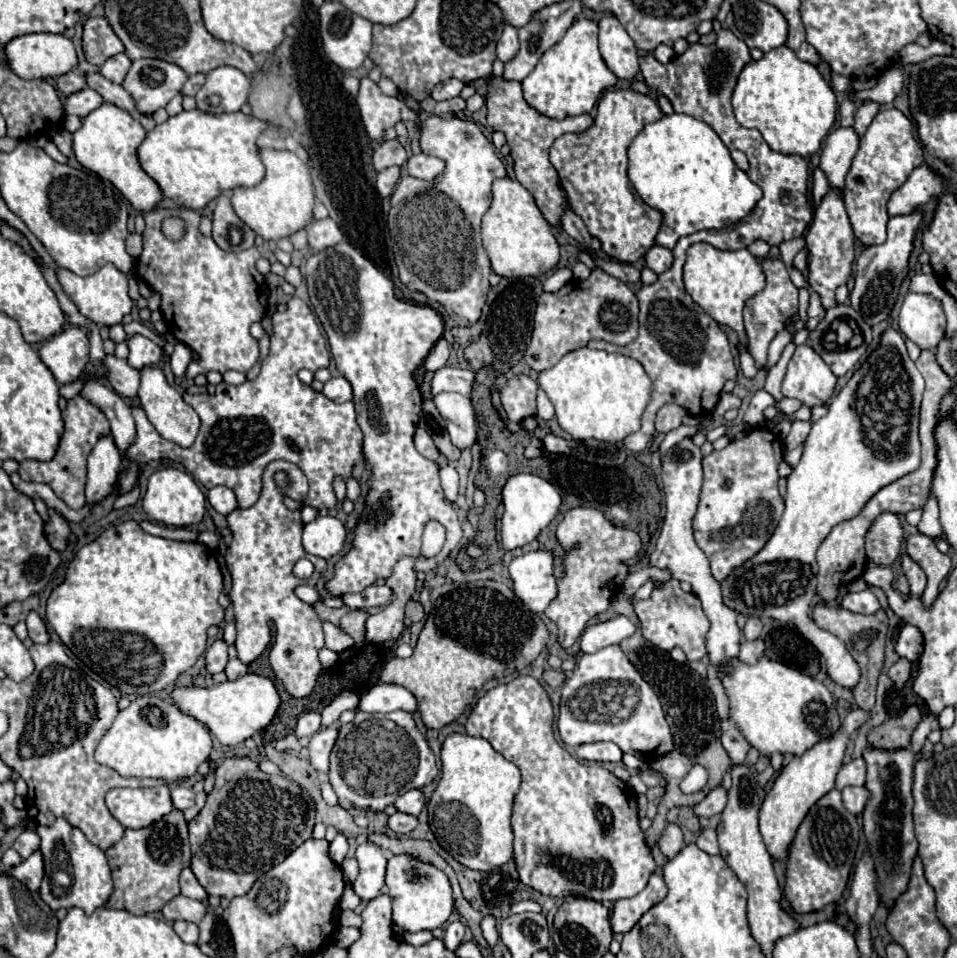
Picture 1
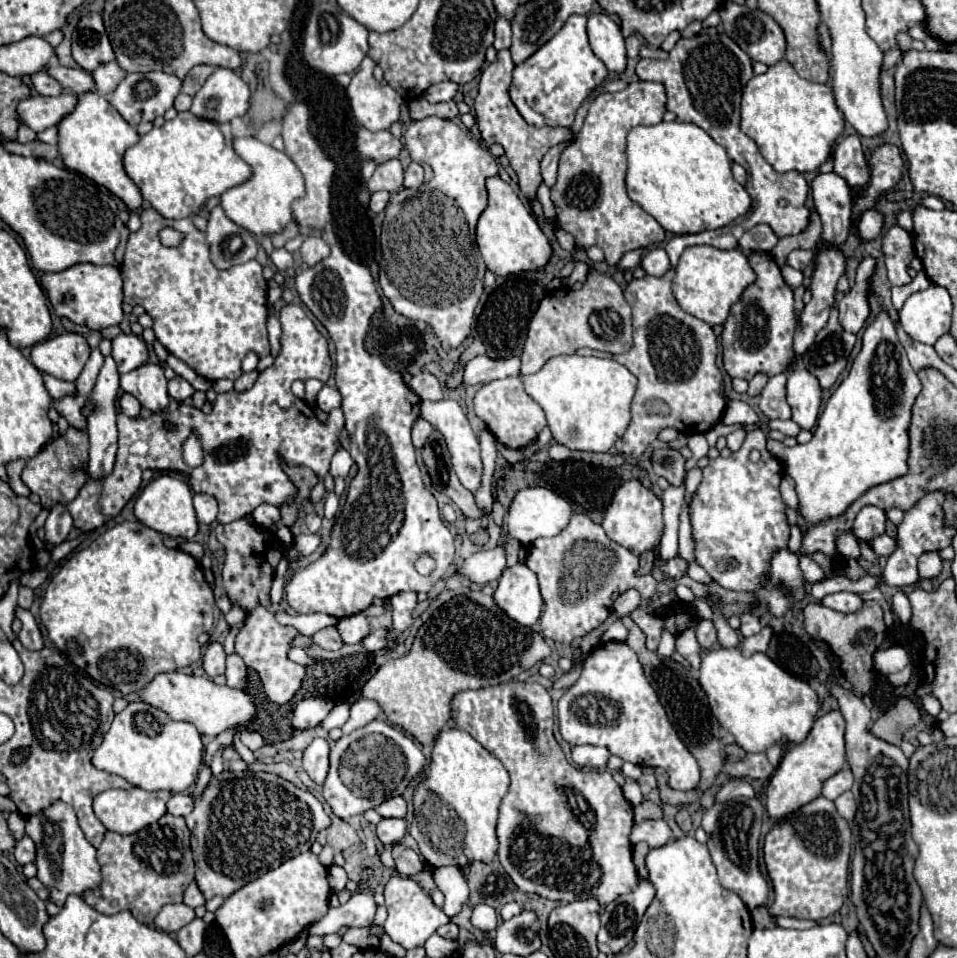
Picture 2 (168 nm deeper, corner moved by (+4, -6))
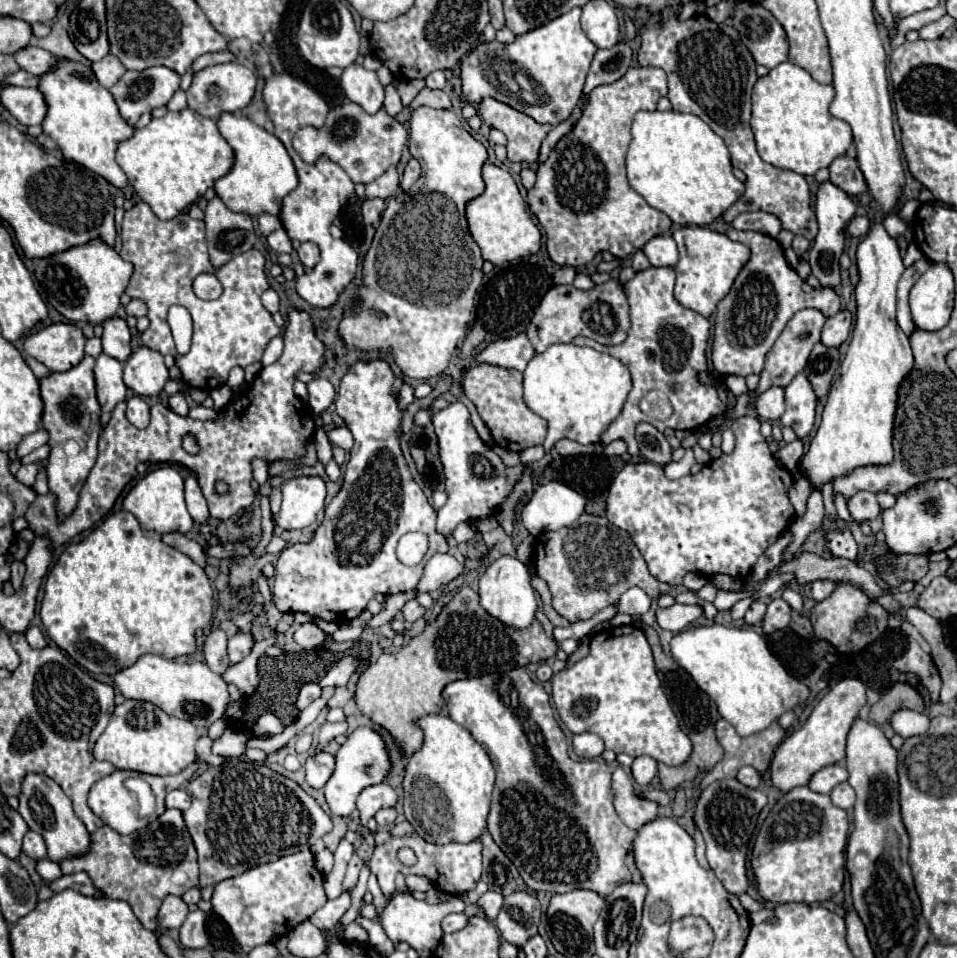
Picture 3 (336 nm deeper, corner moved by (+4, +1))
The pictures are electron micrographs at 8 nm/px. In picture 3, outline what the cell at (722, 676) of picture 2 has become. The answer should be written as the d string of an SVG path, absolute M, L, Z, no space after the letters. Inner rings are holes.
M719 623L691 625L691 629L671 639L671 655L715 701L719 715L727 719L739 735L753 735L767 729L785 711L795 709L809 697L807 687L783 669L767 649L763 635L753 629L725 627Z

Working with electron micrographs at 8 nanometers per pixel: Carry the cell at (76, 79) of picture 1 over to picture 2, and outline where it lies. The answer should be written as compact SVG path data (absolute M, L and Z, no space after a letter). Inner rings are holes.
M39 72L31 76L35 92L39 92L41 96L59 96L63 92L63 88L59 86L59 82L55 78L51 78L47 72Z

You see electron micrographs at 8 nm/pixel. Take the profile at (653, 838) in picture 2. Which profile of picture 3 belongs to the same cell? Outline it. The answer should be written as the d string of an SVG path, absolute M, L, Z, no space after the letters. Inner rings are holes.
M617 767L613 773L611 791L613 791L615 811L629 829L637 831L639 827L657 817L657 803L635 795L633 779L621 767Z

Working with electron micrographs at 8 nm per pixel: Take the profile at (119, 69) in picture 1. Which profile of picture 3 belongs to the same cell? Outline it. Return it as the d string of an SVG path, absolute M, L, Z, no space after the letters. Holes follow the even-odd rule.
M105 55L101 61L97 61L97 63L93 63L91 65L93 67L93 71L95 71L95 75L97 75L97 81L103 85L103 87L113 87L119 79L121 79L121 75L127 71L123 65L121 65L121 61L115 57L115 55Z

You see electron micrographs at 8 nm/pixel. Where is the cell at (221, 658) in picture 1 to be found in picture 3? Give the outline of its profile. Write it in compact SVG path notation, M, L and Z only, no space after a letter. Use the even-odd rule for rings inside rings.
M213 629L207 637L205 637L205 663L209 665L211 671L223 675L225 669L231 665L229 657L227 657L227 635L221 629Z

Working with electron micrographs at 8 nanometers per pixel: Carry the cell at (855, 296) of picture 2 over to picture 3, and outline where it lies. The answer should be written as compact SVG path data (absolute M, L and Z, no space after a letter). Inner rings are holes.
M839 311L839 315L827 319L821 333L821 343L825 347L839 347L841 343L847 341L849 331L851 331L851 313Z

